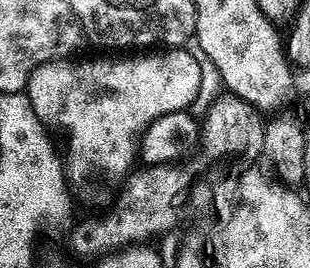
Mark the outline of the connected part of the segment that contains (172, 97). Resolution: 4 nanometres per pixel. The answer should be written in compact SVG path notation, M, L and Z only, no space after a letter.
M173 47L170 49L159 49L154 53L135 53L132 55L135 55L132 59L87 59L84 63L75 63L79 61L56 61L53 63L46 63L36 69L29 77L29 81L25 88L25 94L27 100L33 105L33 113L37 113L37 117L41 120L44 127L54 129L55 126L59 126L60 129L67 134L65 175L72 184L79 183L82 179L100 179L103 183L122 184L136 166L139 153L139 141L142 139L143 134L146 133L147 126L153 121L157 121L157 117L161 117L165 113L187 111L198 95L198 90L201 86L201 65L198 64L197 59L193 57L193 53L189 49Z

